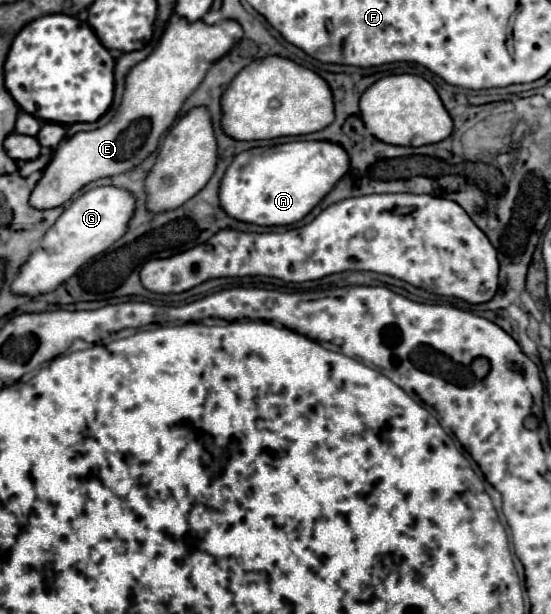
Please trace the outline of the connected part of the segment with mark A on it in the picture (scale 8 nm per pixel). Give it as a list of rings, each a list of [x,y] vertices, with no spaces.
[[[291,141],[275,147],[253,147],[239,153],[221,181],[221,207],[239,221],[263,227],[301,221],[349,171],[343,145],[331,141]]]

